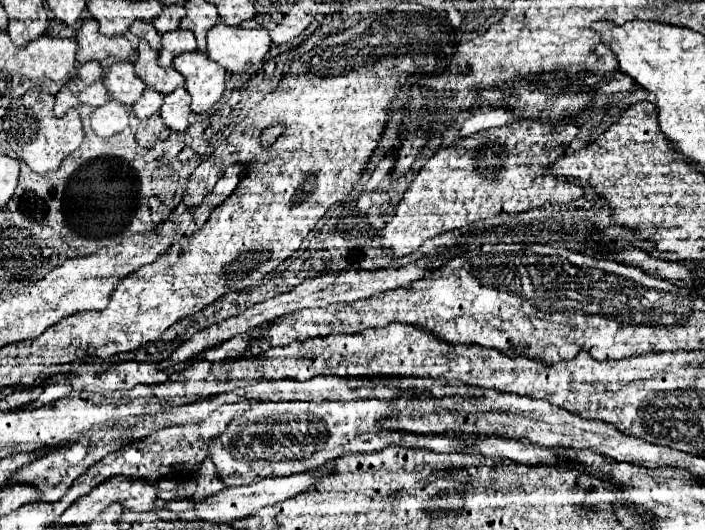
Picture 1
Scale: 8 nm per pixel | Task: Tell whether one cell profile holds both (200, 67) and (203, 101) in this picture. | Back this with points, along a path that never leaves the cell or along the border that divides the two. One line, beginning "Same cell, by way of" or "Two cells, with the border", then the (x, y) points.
Same cell, by way of (198, 84)

